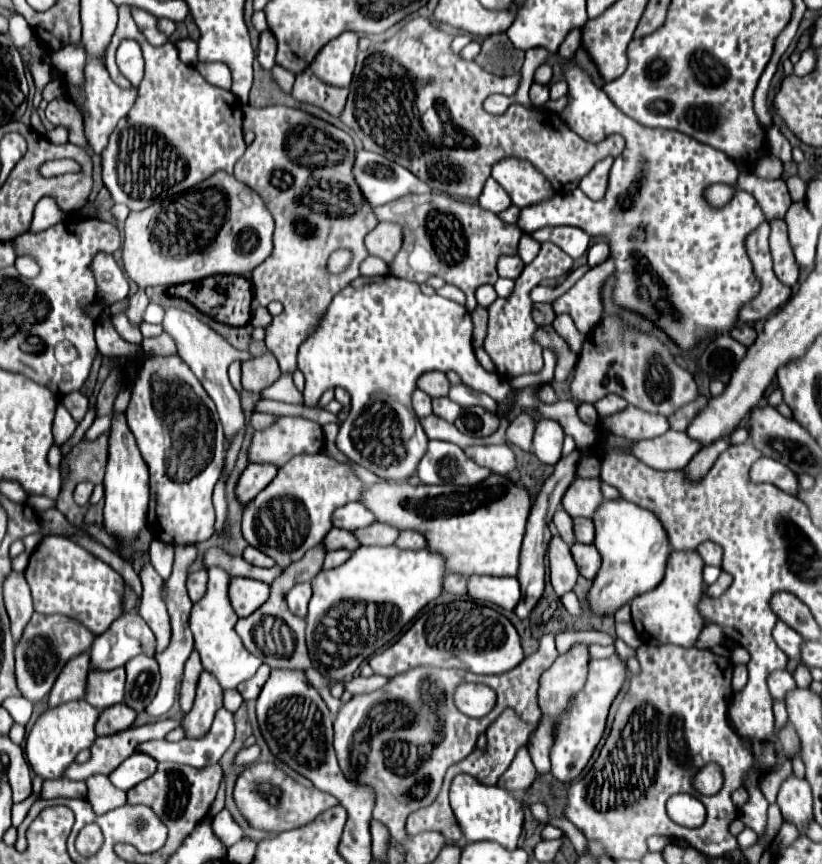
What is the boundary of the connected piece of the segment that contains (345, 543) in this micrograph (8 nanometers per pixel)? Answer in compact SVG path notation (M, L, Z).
M333 527L321 541L321 545L327 549L327 551L335 551L335 549L351 549L355 551L359 545L357 545L357 539L353 537L351 531L345 531L345 529L337 529Z

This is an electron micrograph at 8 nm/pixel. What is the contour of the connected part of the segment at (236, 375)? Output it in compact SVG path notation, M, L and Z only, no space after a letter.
M233 361L233 363L229 365L229 379L231 379L231 385L233 385L237 391L243 389L243 387L241 387L241 361Z

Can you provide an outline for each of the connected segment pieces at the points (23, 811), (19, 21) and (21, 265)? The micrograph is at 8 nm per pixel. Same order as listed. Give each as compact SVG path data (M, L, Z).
M29 795L25 801L13 805L13 827L19 827L19 825L21 825L21 821L27 817L31 805L33 805L37 799L39 799L39 795Z
M11 11L11 17L9 17L9 35L11 35L11 39L13 39L13 43L17 47L23 47L23 45L31 43L31 39L33 39L31 27L27 25L27 21L17 11Z
M17 257L15 267L23 277L35 277L39 273L39 265L31 257Z

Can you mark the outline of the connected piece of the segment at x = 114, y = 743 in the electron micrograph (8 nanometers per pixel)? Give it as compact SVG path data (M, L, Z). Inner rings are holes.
M157 721L149 723L143 727L131 727L119 735L109 735L109 737L97 737L95 743L91 745L91 757L87 763L73 763L73 767L65 769L63 777L71 781L85 781L87 777L95 773L109 775L117 769L121 761L125 761L129 755L133 755L135 747L141 741L149 739L163 739L171 729L179 727L181 721Z

